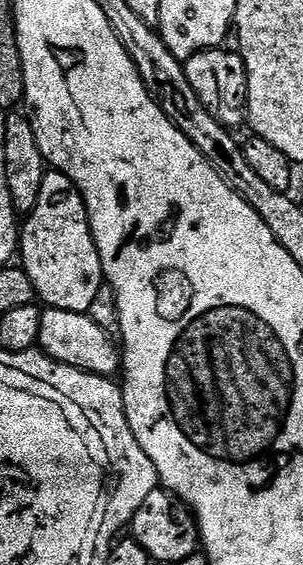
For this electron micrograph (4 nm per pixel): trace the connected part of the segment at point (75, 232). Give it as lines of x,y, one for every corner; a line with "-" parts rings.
49,169
45,172
39,201
35,201
35,209
29,212
19,231
19,263
25,268
27,277
31,277
34,292
45,307
87,313
91,309
91,301
95,301
95,293
99,293
103,286
101,258
93,240
85,202
76,185
61,171

